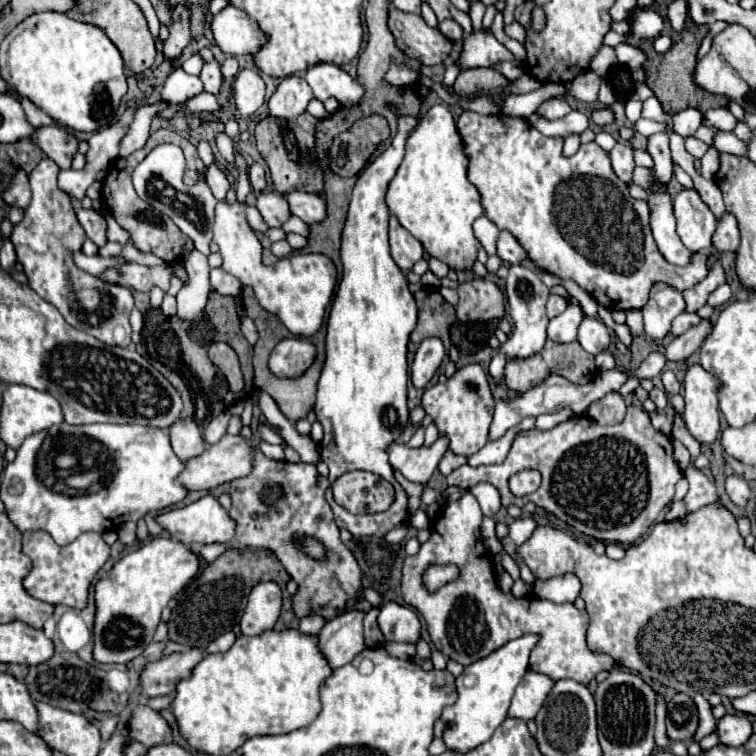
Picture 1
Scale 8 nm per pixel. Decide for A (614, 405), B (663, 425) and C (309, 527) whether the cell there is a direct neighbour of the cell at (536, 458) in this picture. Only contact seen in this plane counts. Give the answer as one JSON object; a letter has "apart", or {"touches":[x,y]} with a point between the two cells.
{"A":{"touches":[608,425]},"B":{"touches":[657,429]},"C":"apart"}

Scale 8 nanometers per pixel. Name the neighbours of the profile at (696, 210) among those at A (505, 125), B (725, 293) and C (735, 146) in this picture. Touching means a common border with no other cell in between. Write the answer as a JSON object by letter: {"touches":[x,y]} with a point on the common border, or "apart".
{"A":{"touches":[701,252]},"B":"apart","C":"apart"}

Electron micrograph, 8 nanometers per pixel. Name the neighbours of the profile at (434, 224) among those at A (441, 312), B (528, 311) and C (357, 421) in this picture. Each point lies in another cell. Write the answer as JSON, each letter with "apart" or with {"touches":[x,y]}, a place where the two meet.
{"A":"apart","B":"apart","C":{"touches":[394,176]}}

